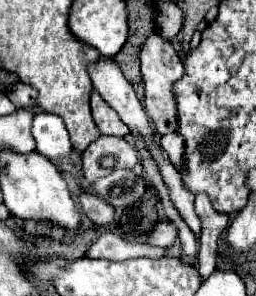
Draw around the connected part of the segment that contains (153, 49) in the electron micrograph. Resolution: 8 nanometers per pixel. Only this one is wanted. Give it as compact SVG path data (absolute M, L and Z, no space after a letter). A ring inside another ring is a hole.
M152 34L150 38L146 38L144 46L142 46L142 78L144 78L144 90L146 90L146 100L144 100L144 108L148 112L148 116L154 122L154 128L158 134L168 134L168 132L176 132L178 128L178 114L176 114L176 100L174 100L174 82L178 82L184 76L184 62L180 60L180 56L176 54L174 46L170 44L170 40Z

